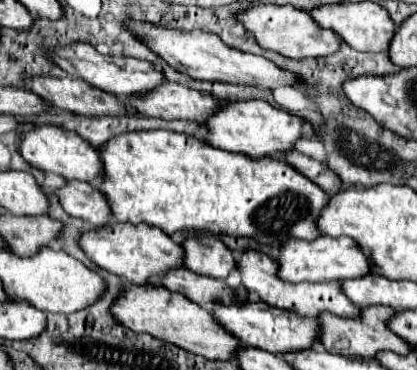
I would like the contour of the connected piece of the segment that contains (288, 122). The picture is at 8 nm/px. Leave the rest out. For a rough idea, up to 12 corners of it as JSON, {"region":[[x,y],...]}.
{"region":[[264,100],[224,104],[206,142],[264,158],[294,150],[304,118]]}

